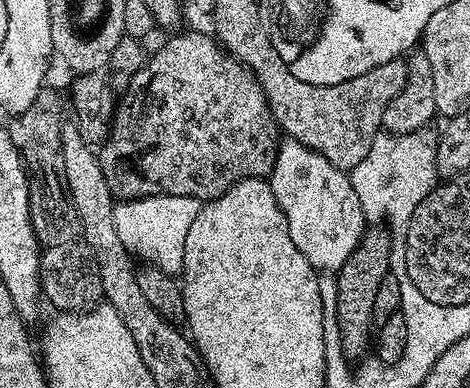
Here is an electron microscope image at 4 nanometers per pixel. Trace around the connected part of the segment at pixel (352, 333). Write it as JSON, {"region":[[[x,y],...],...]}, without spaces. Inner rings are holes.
{"region":[[[368,227],[363,230],[361,243],[353,251],[353,255],[349,255],[349,259],[345,259],[345,263],[337,270],[337,327],[340,328],[341,347],[348,358],[361,356],[363,348],[372,344],[375,325],[373,299],[377,299],[377,287],[381,287],[381,279],[390,274],[392,248],[390,229]]]}

